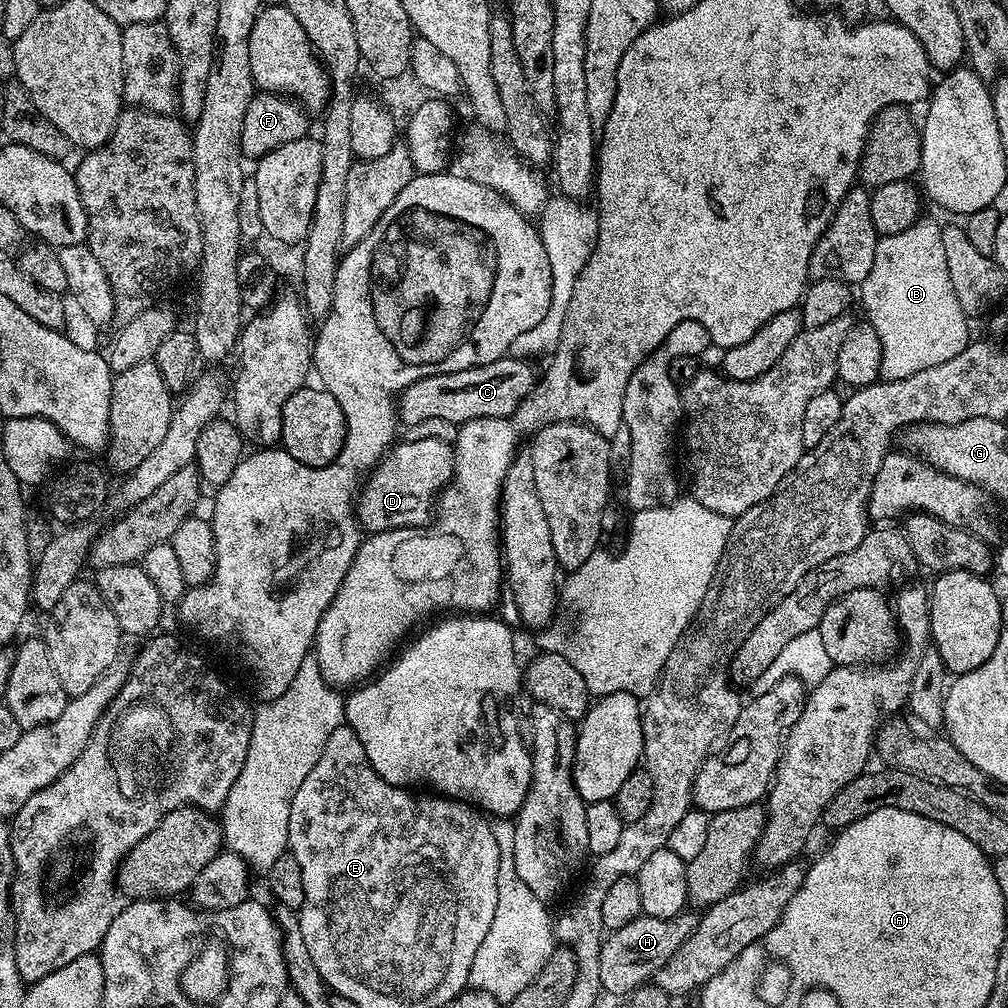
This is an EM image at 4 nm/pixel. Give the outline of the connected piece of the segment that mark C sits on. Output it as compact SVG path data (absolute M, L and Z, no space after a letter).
M507 355L470 370L423 376L400 393L394 404L395 415L404 426L426 422L426 418L446 418L446 422L459 426L478 418L511 417L538 383L538 372L528 364L527 359Z

